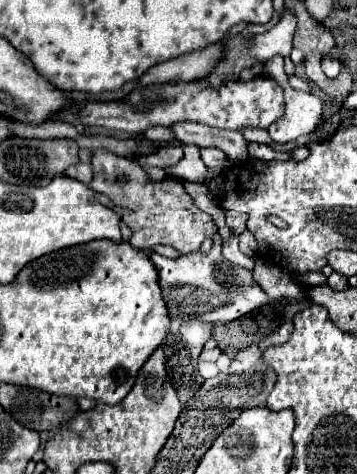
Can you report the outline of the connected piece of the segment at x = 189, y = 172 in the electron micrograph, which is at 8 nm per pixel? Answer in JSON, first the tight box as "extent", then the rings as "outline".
{"extent":[164,146,206,182],"outline":[[[184,146],[184,158],[174,164],[174,166],[168,166],[164,168],[166,176],[176,176],[178,178],[184,178],[184,180],[190,180],[190,182],[204,182],[206,178],[206,166],[200,158],[200,150],[196,146]]]}

